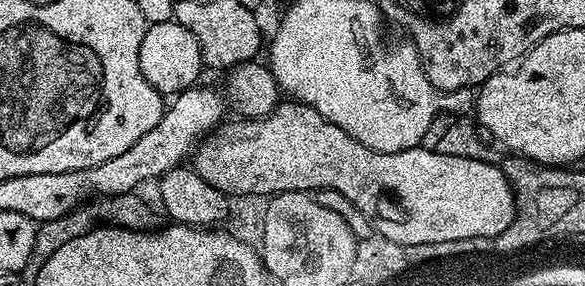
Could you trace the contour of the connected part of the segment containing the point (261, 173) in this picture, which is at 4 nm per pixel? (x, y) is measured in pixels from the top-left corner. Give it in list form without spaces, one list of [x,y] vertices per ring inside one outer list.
[[[297,99],[286,100],[283,100],[268,115],[249,119],[234,119],[231,125],[223,123],[213,133],[204,137],[192,154],[192,167],[200,175],[200,179],[204,179],[204,183],[212,183],[212,187],[224,191],[230,197],[250,195],[269,199],[275,193],[287,193],[288,191],[296,191],[297,193],[310,193],[319,189],[340,191],[340,195],[344,195],[344,199],[349,199],[353,205],[360,207],[360,211],[364,211],[364,215],[368,215],[375,234],[391,240],[394,244],[403,242],[405,244],[432,245],[456,240],[465,241],[473,237],[495,239],[514,221],[516,216],[515,195],[513,187],[510,186],[508,179],[505,177],[501,164],[495,163],[493,160],[438,154],[435,150],[424,150],[421,147],[396,151],[395,153],[372,151],[372,147],[364,147],[364,143],[356,143],[356,139],[352,139],[352,135],[348,135],[348,131],[340,131],[340,127],[336,127],[336,123],[328,123],[328,119],[324,119],[324,115],[320,115],[320,111],[303,105]]]

